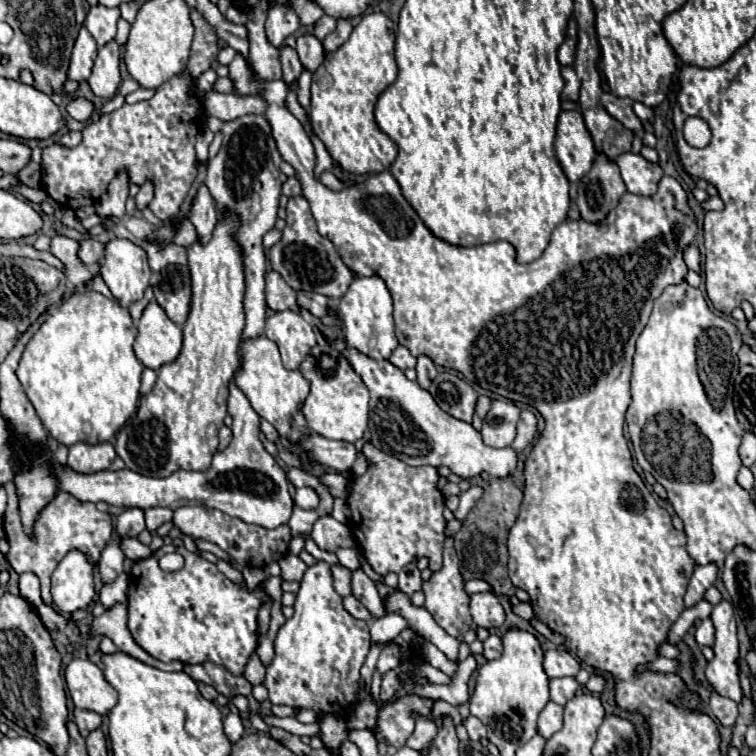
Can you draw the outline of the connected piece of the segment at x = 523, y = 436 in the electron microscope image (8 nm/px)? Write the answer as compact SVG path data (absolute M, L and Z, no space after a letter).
M523 410L521 412L521 418L517 422L517 438L511 444L511 448L515 452L521 452L533 440L535 430L537 430L537 418L535 418L535 414L529 412L529 410Z

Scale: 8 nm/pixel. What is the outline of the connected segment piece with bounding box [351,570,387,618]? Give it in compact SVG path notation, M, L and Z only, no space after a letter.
M355 570L353 572L353 596L371 612L373 618L383 618L387 614L385 602L379 596L375 584L369 580L369 576L363 570Z

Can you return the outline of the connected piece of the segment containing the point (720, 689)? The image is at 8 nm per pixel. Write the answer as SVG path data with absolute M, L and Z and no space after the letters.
M719 602L713 606L711 620L717 628L717 640L713 644L715 658L705 668L705 678L715 694L741 702L741 664L739 664L739 640L733 616L733 606L729 602Z

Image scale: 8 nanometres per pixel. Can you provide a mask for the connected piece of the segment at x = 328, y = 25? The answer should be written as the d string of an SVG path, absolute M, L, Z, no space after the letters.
M323 16L323 18L319 18L319 20L315 22L311 34L313 34L317 40L323 40L333 28L335 28L335 18L333 18L333 16Z

